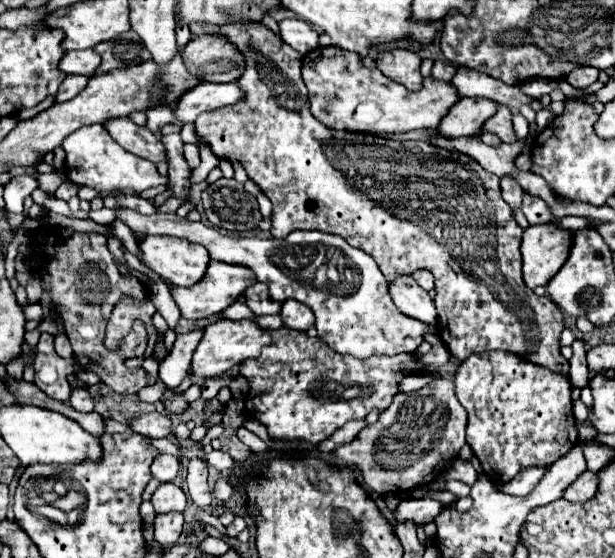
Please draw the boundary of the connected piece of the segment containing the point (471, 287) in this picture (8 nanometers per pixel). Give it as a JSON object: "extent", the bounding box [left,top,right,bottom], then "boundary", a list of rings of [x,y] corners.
{"extent":[190,24,568,376],"boundary":[[[190,24],[190,30],[194,36],[222,34],[230,38],[246,58],[246,70],[238,80],[246,90],[246,102],[204,112],[194,124],[198,136],[212,146],[218,158],[238,160],[248,178],[268,196],[272,202],[270,234],[274,238],[286,238],[294,230],[338,234],[350,246],[370,254],[388,282],[426,268],[436,280],[434,304],[438,310],[438,336],[454,358],[466,360],[470,354],[504,350],[568,376],[568,360],[560,354],[560,334],[564,330],[562,310],[558,310],[548,296],[538,298],[522,280],[520,240],[524,230],[516,224],[512,208],[502,200],[498,176],[482,170],[478,162],[464,154],[446,152],[430,144],[394,150],[382,138],[324,126],[308,110],[308,90],[300,76],[302,56],[294,48],[284,46],[264,24]]]}

